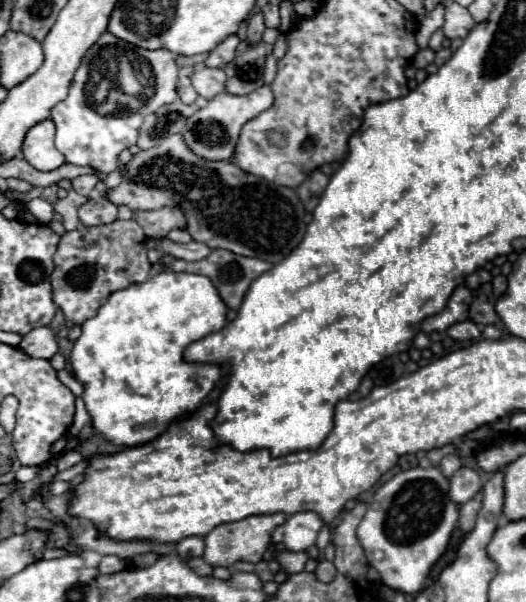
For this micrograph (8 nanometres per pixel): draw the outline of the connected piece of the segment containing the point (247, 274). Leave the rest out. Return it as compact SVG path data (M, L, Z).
M213 249L209 253L209 257L201 259L201 261L183 261L183 259L175 259L175 257L169 257L169 255L163 255L157 263L153 263L153 271L185 271L185 273L199 273L199 275L205 275L211 279L211 283L215 285L215 289L219 291L223 303L237 311L241 307L241 301L243 301L243 293L247 293L249 285L253 279L257 279L261 273L269 271L273 265L269 261L263 261L263 259L257 259L257 257L241 257L241 255L233 255L231 251L225 251L225 249Z

